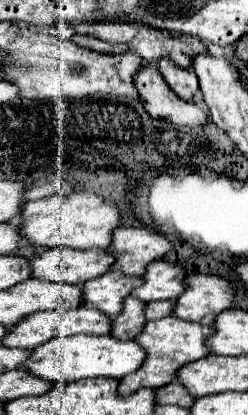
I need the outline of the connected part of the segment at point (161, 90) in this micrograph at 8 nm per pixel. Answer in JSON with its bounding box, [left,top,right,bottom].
[134,62,208,128]

